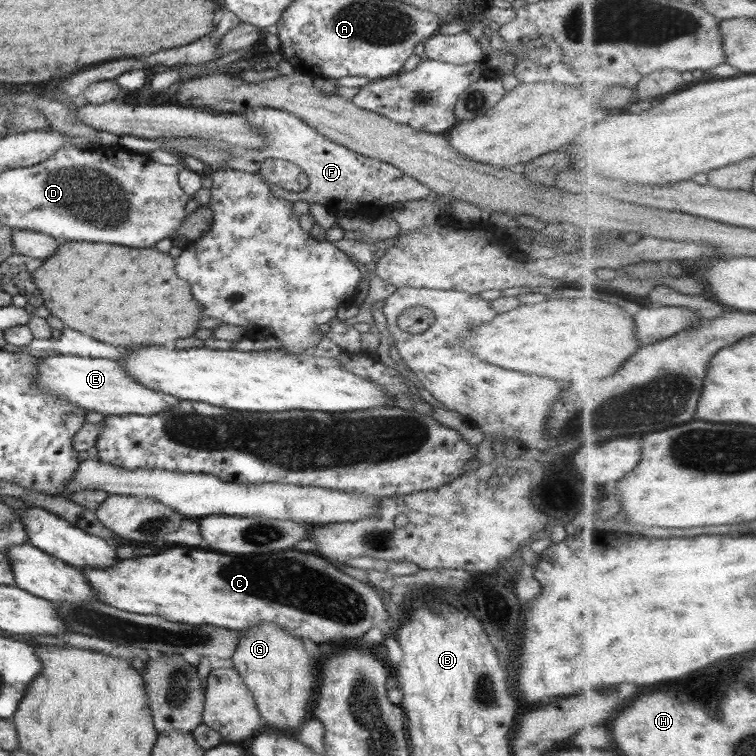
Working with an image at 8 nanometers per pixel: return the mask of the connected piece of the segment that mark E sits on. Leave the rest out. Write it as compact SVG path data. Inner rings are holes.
M55 354L46 358L38 358L36 385L40 385L46 393L58 393L64 400L70 401L76 408L86 412L101 412L104 415L124 414L158 414L160 410L168 410L170 406L178 406L182 400L170 394L147 389L115 360L108 358L82 358L72 354Z

